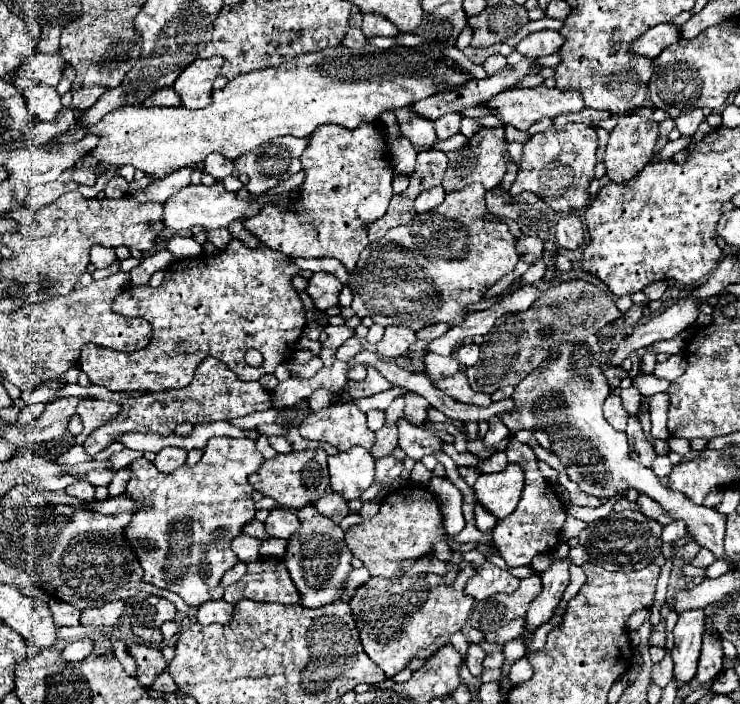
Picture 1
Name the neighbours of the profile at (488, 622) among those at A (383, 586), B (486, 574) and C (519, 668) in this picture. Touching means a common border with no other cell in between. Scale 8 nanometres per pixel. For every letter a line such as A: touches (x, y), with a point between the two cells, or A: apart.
A: touches (470, 613)
B: touches (500, 592)
C: apart

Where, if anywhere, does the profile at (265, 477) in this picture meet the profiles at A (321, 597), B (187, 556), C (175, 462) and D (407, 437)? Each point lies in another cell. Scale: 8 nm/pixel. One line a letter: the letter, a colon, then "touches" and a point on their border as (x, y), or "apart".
A: touches (304, 505)
B: touches (252, 473)
C: apart
D: apart

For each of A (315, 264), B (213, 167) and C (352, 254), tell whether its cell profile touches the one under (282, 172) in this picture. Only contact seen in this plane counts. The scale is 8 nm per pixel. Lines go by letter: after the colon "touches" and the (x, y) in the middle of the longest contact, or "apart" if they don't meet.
A: apart
B: touches (234, 167)
C: touches (301, 154)

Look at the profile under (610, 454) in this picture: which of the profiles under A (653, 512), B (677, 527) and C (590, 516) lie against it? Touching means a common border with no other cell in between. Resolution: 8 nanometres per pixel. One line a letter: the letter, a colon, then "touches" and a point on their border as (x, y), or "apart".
A: touches (658, 503)
B: touches (684, 522)
C: touches (614, 496)

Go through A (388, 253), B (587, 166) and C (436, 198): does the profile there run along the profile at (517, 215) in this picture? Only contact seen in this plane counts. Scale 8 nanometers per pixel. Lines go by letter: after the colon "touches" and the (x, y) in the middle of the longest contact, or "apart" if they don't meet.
A: touches (485, 202)
B: touches (535, 195)
C: apart

